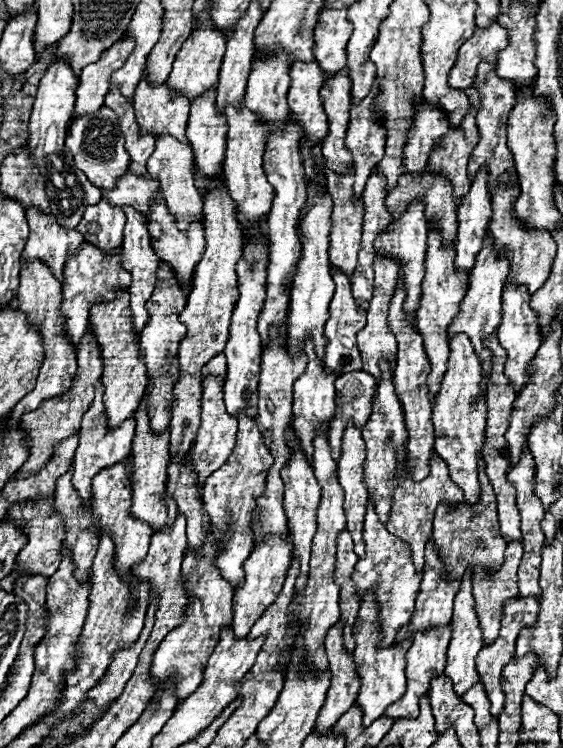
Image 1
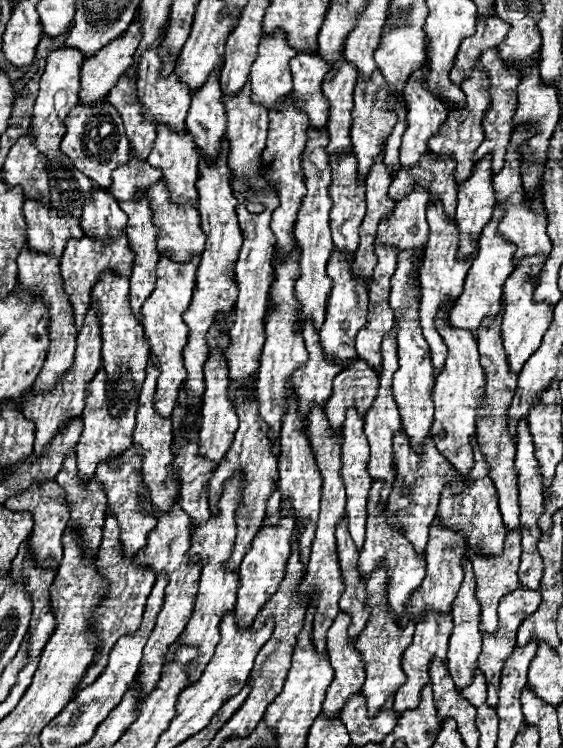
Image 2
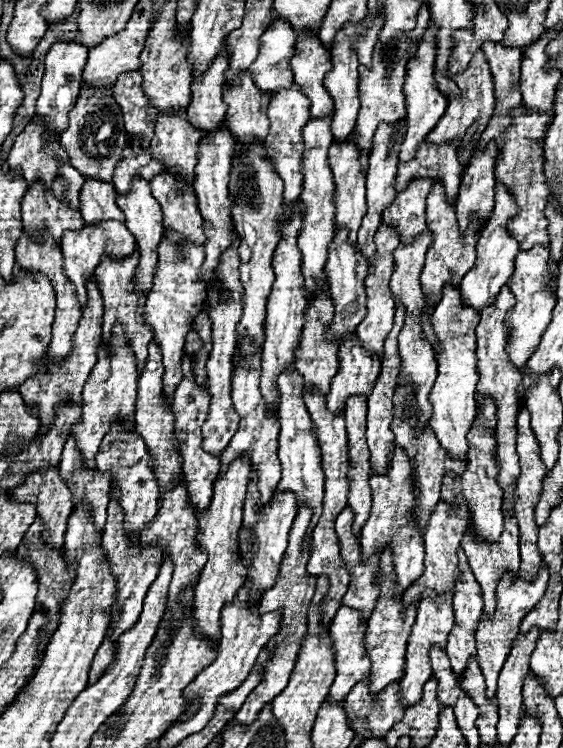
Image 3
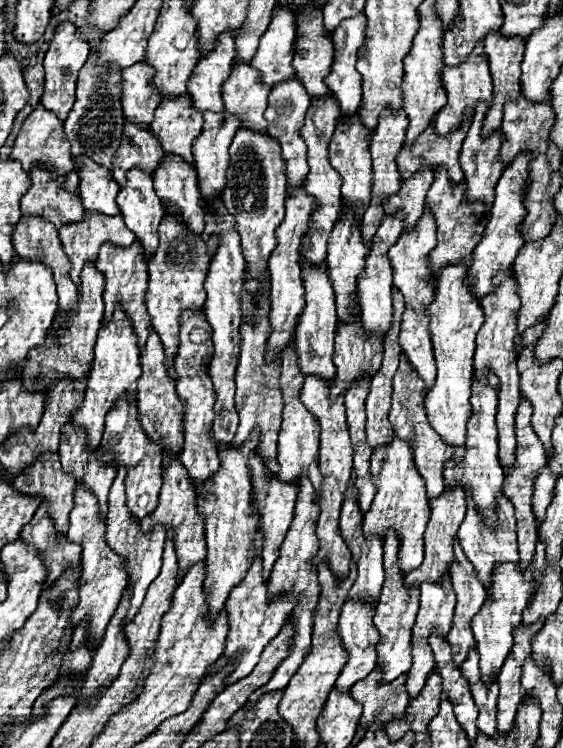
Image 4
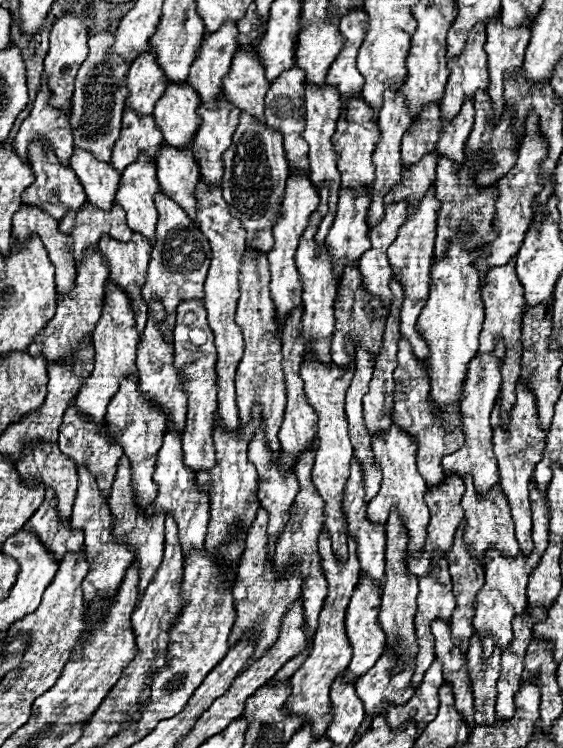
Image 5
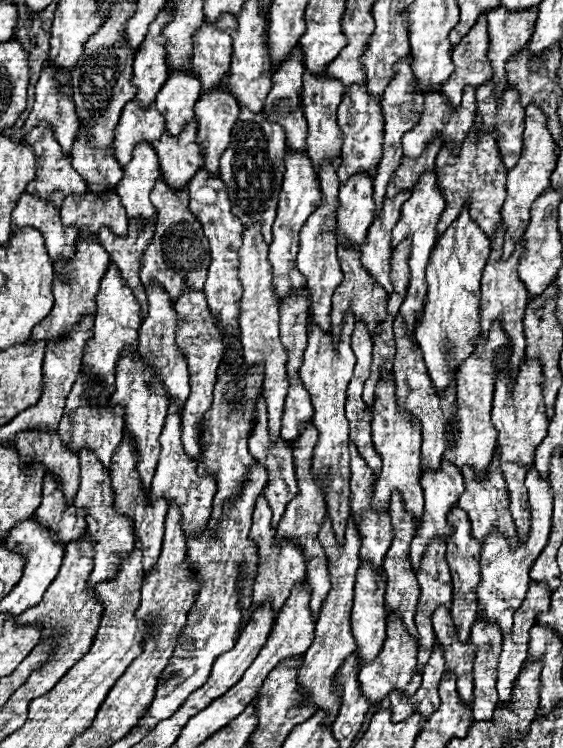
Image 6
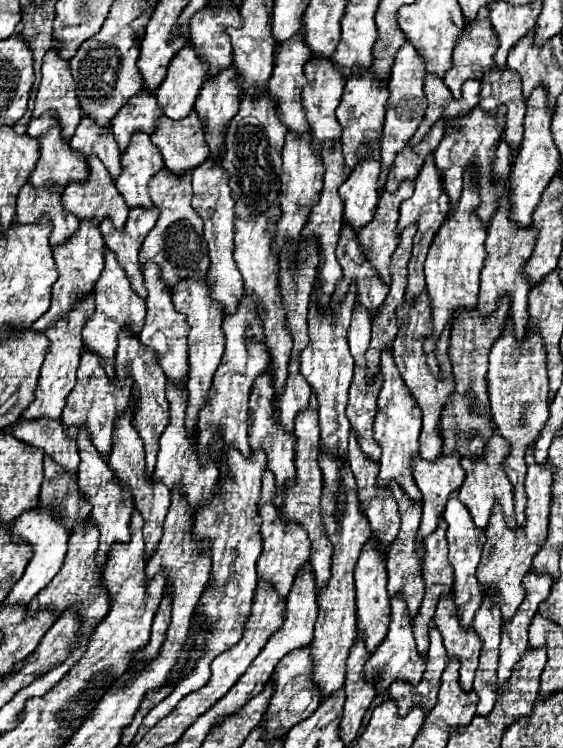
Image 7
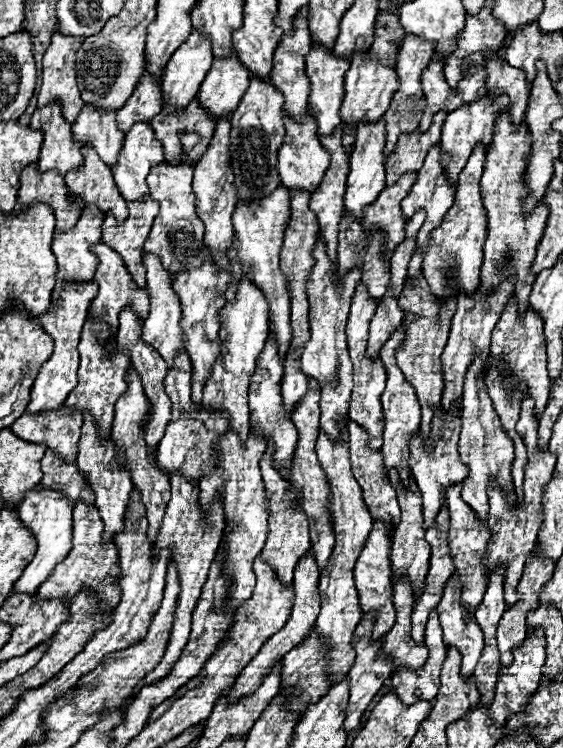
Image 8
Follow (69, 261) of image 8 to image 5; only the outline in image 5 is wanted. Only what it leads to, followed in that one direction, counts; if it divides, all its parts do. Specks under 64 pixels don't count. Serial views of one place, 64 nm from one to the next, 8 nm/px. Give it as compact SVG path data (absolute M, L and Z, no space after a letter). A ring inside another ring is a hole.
M88 248L80 260L80 264L76 266L76 280L74 280L74 288L70 294L60 296L58 294L58 306L56 306L56 314L50 318L50 322L36 334L34 342L28 346L28 352L34 356L38 352L42 352L42 356L46 356L46 360L68 360L76 354L78 350L78 340L84 334L92 334L94 332L94 322L100 318L102 312L102 296L104 296L104 282L108 278L110 270L108 264L104 260L104 256L100 254L98 248Z

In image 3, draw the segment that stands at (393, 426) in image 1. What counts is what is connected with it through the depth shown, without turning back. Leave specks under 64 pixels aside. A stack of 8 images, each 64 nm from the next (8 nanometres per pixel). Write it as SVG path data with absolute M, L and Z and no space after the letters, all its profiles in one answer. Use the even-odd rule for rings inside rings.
M398 304L396 306L396 318L394 318L394 328L390 330L388 338L384 340L384 358L382 358L382 370L380 376L374 382L372 394L368 396L368 428L366 428L366 440L368 440L368 448L372 452L372 466L376 468L378 474L384 474L388 470L388 462L392 456L392 448L394 448L394 434L390 430L390 422L392 422L392 394L396 388L396 376L400 372L400 354L398 354L398 334L402 330L404 324L404 306Z

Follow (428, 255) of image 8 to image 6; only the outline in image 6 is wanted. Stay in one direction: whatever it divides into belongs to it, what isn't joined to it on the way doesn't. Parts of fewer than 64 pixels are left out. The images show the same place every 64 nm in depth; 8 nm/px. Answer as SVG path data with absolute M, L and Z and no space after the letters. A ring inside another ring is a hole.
M464 206L456 222L446 228L446 232L436 240L432 248L428 266L426 266L426 284L428 284L428 300L424 308L424 318L416 330L416 342L424 352L424 362L428 366L428 374L434 386L442 392L456 374L456 366L472 352L472 344L478 340L480 332L480 278L482 268L486 266L490 254L488 236L476 226L470 218L468 208ZM444 342L450 344L446 352L450 358L444 362L442 346Z

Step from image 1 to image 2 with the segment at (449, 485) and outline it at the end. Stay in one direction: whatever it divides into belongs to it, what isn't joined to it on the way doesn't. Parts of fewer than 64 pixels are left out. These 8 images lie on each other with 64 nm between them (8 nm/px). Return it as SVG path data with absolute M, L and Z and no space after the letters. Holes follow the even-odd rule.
M432 436L424 442L424 452L418 454L418 468L412 470L412 472L416 472L416 480L412 484L412 490L408 492L408 496L404 496L402 492L392 490L390 500L388 500L388 510L390 510L388 514L390 514L390 524L398 526L404 532L404 536L414 544L414 548L418 552L424 552L426 538L428 538L428 528L430 528L430 524L432 524L432 520L438 512L438 500L440 500L442 488L446 484L450 484L452 494L458 494L464 484L460 482L460 476L456 476L458 470L452 464L448 464L448 460L438 452Z

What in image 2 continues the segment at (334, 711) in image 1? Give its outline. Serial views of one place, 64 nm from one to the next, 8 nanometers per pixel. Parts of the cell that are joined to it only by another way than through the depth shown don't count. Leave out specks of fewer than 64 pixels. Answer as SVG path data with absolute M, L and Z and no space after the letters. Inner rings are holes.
M338 612L334 624L328 630L328 656L336 672L332 684L328 686L322 712L332 718L340 712L352 692L360 692L366 678L366 664L356 652L356 644L348 638L348 628L352 618L348 612Z

